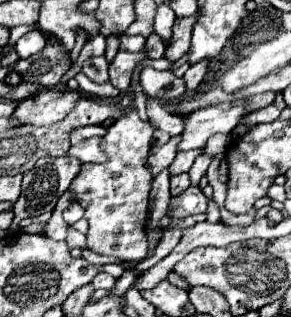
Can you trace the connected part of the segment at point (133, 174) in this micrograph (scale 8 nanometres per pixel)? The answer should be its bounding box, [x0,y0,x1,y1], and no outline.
[69,111,153,263]

